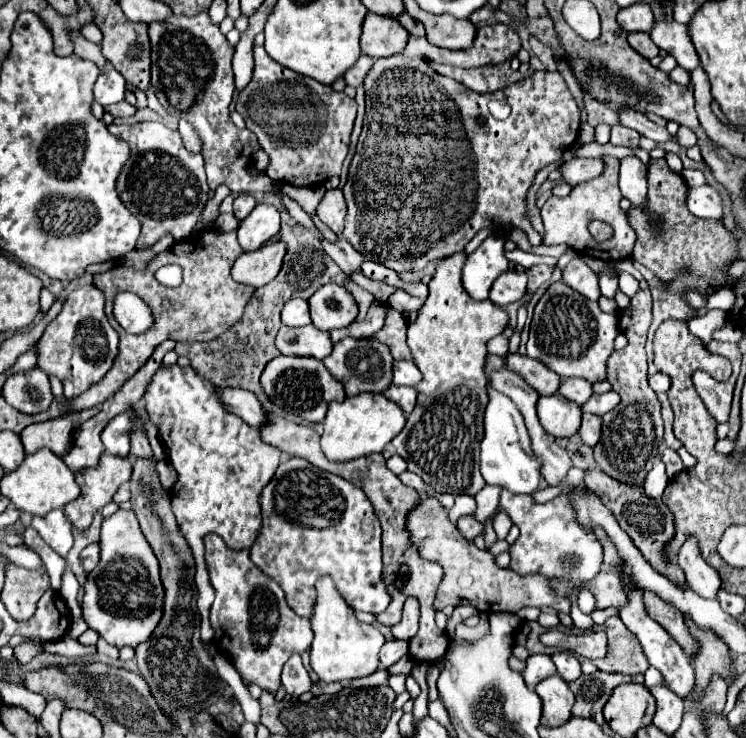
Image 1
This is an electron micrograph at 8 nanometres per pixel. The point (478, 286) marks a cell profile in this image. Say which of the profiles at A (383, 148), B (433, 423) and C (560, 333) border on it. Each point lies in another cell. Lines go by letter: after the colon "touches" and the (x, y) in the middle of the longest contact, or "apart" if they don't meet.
A: touches (497, 235)
B: touches (465, 289)
C: apart

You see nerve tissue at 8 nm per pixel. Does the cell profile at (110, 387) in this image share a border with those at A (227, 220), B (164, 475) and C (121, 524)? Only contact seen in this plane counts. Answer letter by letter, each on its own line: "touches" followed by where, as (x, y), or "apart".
A: touches (224, 230)
B: apart
C: apart

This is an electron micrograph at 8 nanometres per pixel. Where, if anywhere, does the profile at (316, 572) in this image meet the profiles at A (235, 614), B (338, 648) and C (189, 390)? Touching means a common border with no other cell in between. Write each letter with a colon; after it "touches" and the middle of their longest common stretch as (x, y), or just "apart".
A: touches (277, 584)
B: touches (337, 592)
C: touches (260, 504)

